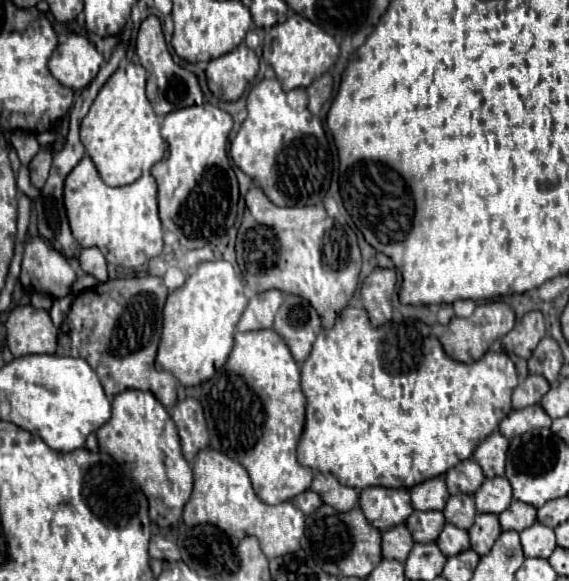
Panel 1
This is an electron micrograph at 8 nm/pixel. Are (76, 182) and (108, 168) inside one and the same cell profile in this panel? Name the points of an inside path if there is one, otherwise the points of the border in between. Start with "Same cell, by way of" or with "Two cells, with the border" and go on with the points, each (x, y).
Two cells, with the border (86, 154), (95, 164), (101, 179), (111, 187), (130, 185), (139, 179), (145, 171), (150, 171)

